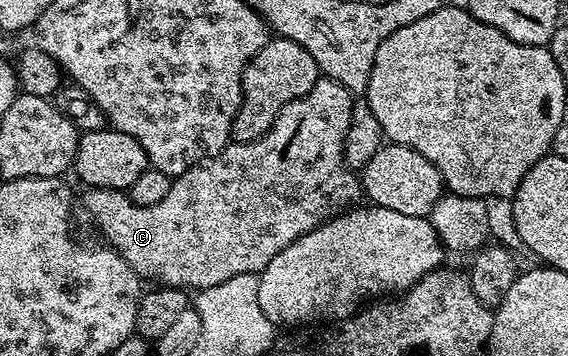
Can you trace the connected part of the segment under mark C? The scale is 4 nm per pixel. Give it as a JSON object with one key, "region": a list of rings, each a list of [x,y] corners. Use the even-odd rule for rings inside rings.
{"region":[[[320,76],[309,95],[293,99],[277,115],[273,127],[256,141],[229,143],[218,155],[172,180],[169,195],[153,207],[137,207],[121,189],[88,188],[83,209],[103,232],[102,240],[133,267],[144,282],[159,287],[198,291],[217,287],[233,275],[260,274],[285,247],[350,210],[361,197],[361,181],[343,164],[343,144],[351,126],[353,95],[341,83]]]}

